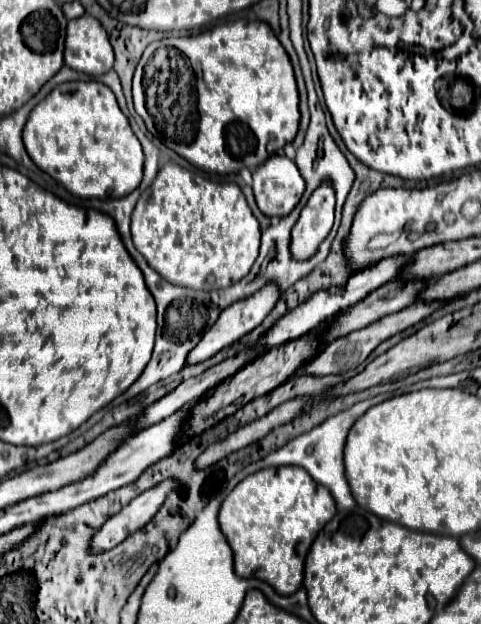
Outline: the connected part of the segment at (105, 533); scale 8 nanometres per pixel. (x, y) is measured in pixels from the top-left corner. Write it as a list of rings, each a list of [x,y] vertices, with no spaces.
[[[164,479],[156,487],[144,491],[136,499],[132,499],[114,519],[108,519],[104,527],[94,535],[90,547],[94,553],[106,551],[116,547],[120,541],[124,541],[128,535],[144,527],[160,509],[160,505],[166,501],[168,493],[174,491],[178,485],[176,479]]]

